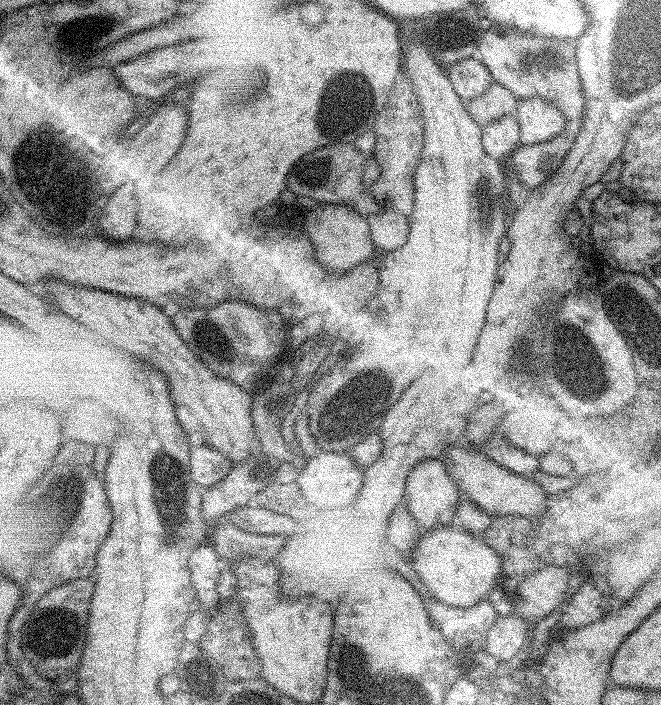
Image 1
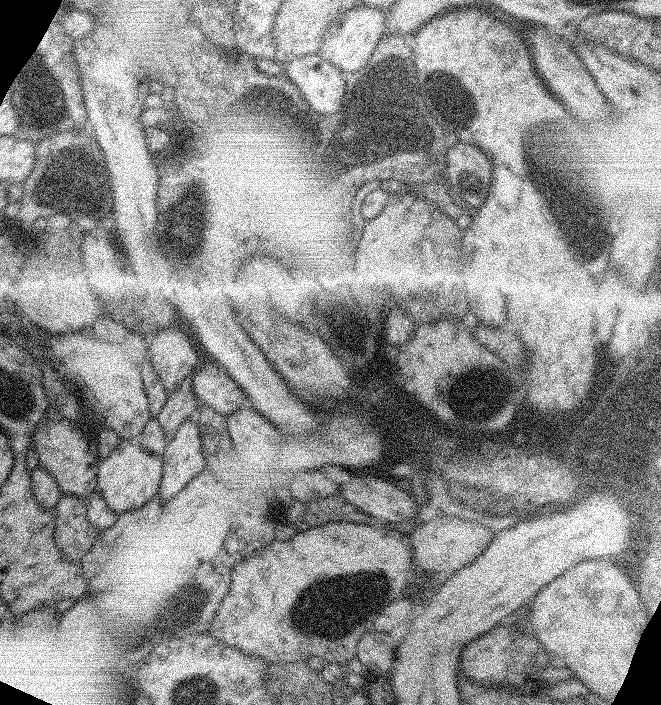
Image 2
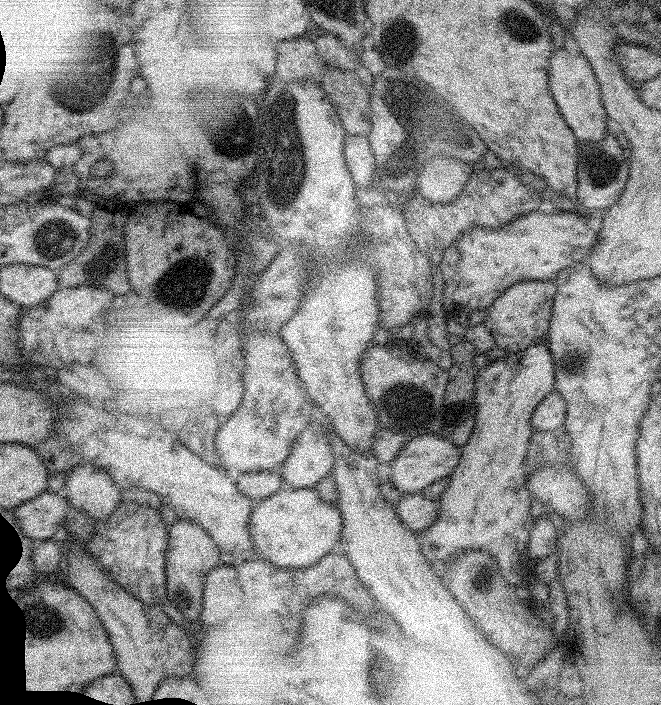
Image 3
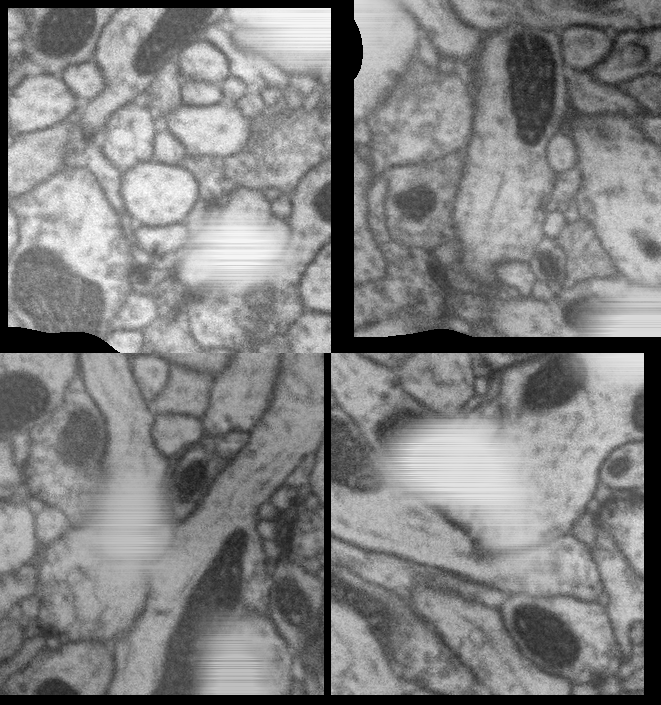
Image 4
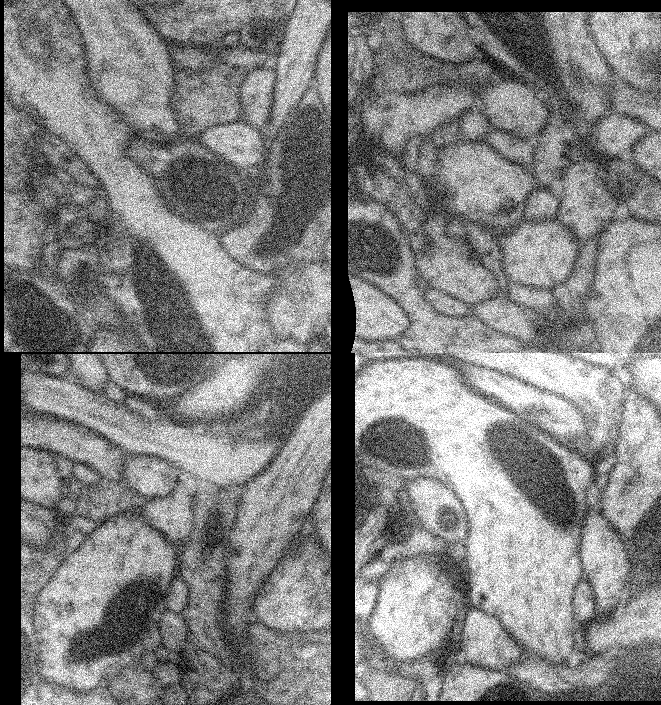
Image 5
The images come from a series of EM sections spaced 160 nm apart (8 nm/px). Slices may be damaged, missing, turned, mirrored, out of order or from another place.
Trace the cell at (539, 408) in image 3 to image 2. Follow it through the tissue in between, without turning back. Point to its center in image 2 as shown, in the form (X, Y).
(384, 502)

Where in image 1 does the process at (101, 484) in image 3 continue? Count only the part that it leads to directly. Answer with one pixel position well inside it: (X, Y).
(635, 562)

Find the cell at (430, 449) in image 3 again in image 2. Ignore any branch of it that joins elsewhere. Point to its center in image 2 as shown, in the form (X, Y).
(253, 440)

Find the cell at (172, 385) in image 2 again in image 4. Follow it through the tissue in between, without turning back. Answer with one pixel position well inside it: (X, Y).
(200, 61)

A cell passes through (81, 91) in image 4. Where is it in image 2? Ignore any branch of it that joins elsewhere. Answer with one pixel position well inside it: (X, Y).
(218, 392)

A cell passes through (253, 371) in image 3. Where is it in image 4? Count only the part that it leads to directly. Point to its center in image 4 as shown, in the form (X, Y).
(219, 129)

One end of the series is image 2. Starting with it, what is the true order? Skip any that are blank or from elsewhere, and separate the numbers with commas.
2, 5, 4, 1, 3

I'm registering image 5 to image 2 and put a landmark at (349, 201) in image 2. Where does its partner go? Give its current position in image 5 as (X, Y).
(319, 260)

